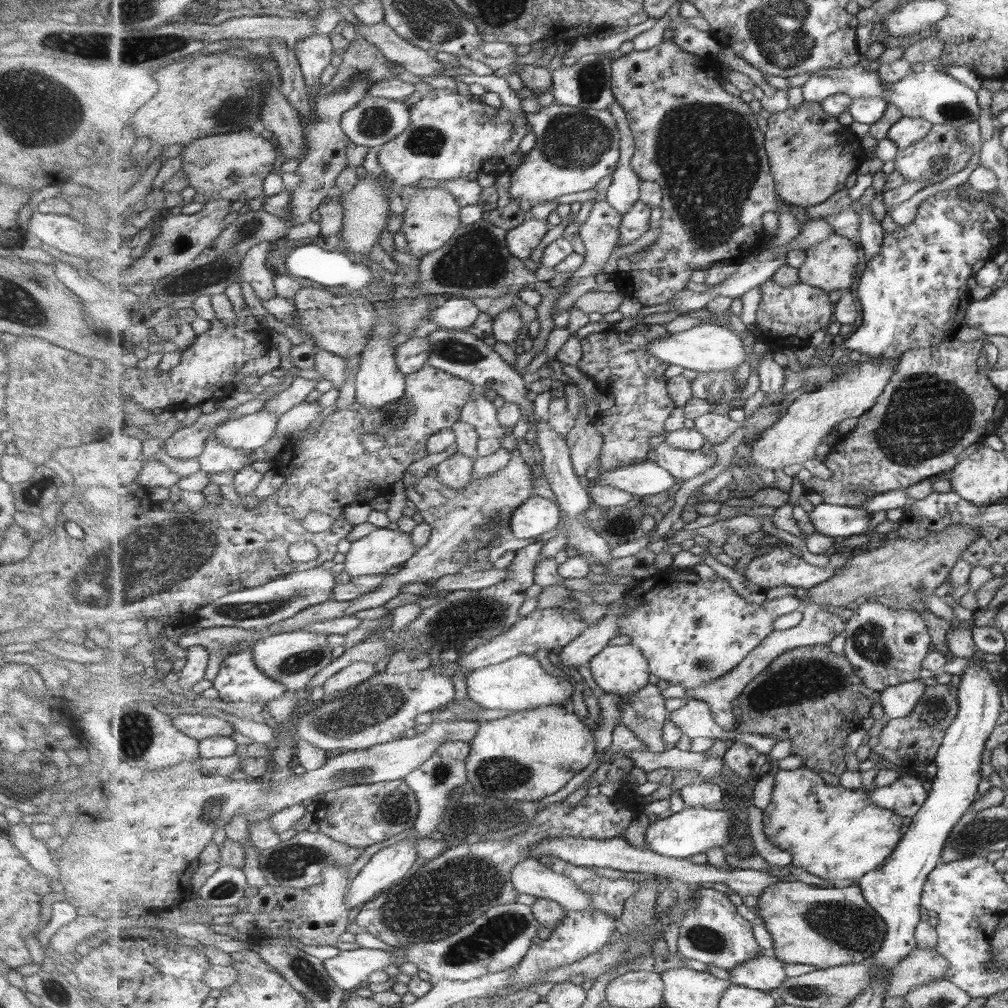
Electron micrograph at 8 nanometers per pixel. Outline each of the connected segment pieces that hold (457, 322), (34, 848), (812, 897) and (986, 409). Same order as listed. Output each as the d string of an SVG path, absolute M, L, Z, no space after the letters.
M451 296L441 308L431 312L431 317L440 328L463 331L473 326L480 314L479 308L472 303L471 298Z
M21 822L8 825L6 834L12 840L13 848L29 863L29 866L38 873L56 878L56 866L51 851L47 849L43 840L35 839L31 835L30 825Z
M788 879L787 881L779 881L771 886L768 886L759 897L759 913L760 921L765 924L766 930L771 934L773 940L774 956L781 962L788 962L789 964L810 964L818 966L821 969L845 966L847 964L861 964L865 959L871 958L879 949L882 948L886 938L887 923L883 917L872 907L865 898L864 892L860 885L857 886L830 886L820 887L813 884L805 884L801 880Z
M951 338L947 342L940 343L939 345L928 348L917 348L902 355L901 359L896 362L896 371L891 376L890 383L884 388L883 394L877 399L875 406L867 414L860 416L856 427L844 437L840 437L837 444L825 456L825 465L832 471L831 479L823 480L812 476L809 480L804 481L805 490L807 492L821 494L825 503L837 506L859 507L867 500L867 496L869 496L870 500L874 494L885 494L897 488L909 488L914 484L919 484L922 480L931 478L931 476L941 474L943 470L947 470L948 472L953 470L957 464L957 456L965 448L973 446L975 442L982 442L984 438L993 435L995 430L1001 426L1001 422L1003 422L1003 418L1006 416L1006 393L999 390L999 388L995 388L993 382L987 377L987 374L979 373L980 368L978 363L981 353L983 353L983 342L979 341L979 339L961 342L955 338Z

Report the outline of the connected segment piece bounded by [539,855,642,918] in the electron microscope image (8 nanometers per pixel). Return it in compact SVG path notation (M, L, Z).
M541 855L539 860L545 862L555 872L570 876L592 896L594 908L607 912L609 916L616 916L616 918L624 914L625 903L642 887L641 883L623 877L613 880L599 876L593 867L582 867L556 856Z

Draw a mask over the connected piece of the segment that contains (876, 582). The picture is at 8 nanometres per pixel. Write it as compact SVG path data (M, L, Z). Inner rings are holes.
M954 524L947 530L938 532L936 536L926 536L926 538L899 537L890 540L870 552L852 558L845 570L837 572L831 580L809 589L807 599L819 606L827 604L847 608L871 599L873 595L886 598L897 595L900 605L923 614L932 634L934 648L944 652L951 659L955 656L948 647L947 636L949 636L951 627L955 626L955 622L945 621L943 618L929 613L925 601L929 595L934 594L939 586L945 584L951 570L960 562L961 554L969 546L973 546L979 537L980 534L974 526ZM917 593L923 596L917 596Z

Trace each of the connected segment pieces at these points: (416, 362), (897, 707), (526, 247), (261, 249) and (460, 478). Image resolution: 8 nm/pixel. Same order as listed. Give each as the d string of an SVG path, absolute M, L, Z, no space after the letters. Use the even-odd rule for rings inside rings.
M428 336L411 337L397 346L397 367L406 376L429 365L432 346Z
M919 680L887 688L880 692L884 716L890 720L909 716L921 702L927 686Z
M529 217L519 228L507 233L506 243L516 257L527 260L533 254L533 250L541 244L547 232L549 232L547 220Z
M271 241L254 246L245 258L244 268L240 268L244 281L255 289L260 302L275 296L275 286L273 286L275 274L273 271L268 271L265 266L269 258L269 250L271 250Z
M459 452L437 465L438 479L453 490L462 490L472 481L474 458Z

